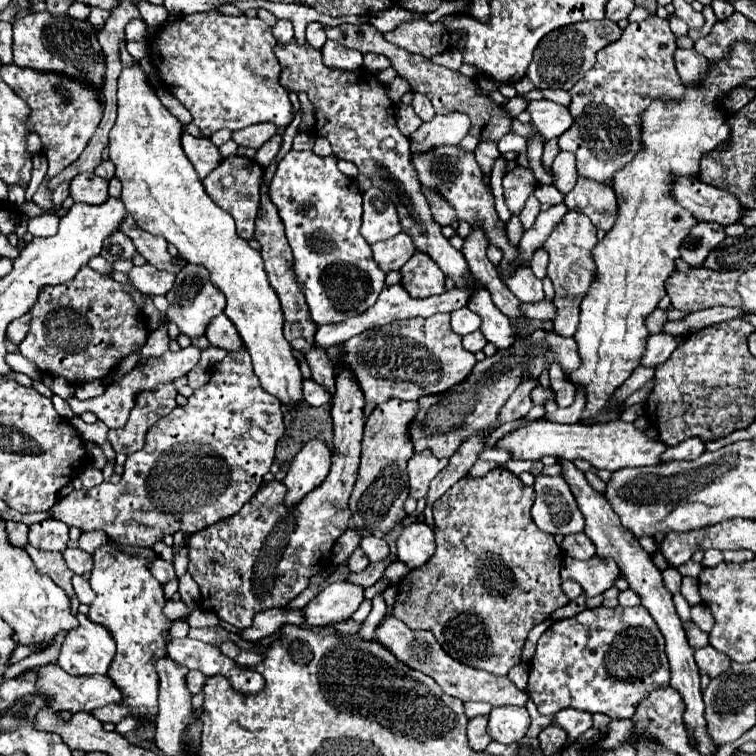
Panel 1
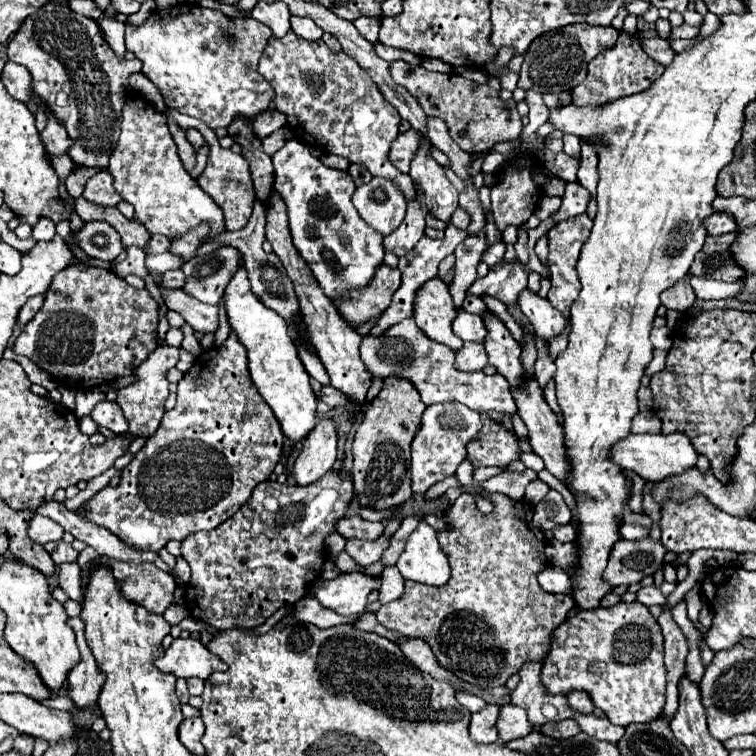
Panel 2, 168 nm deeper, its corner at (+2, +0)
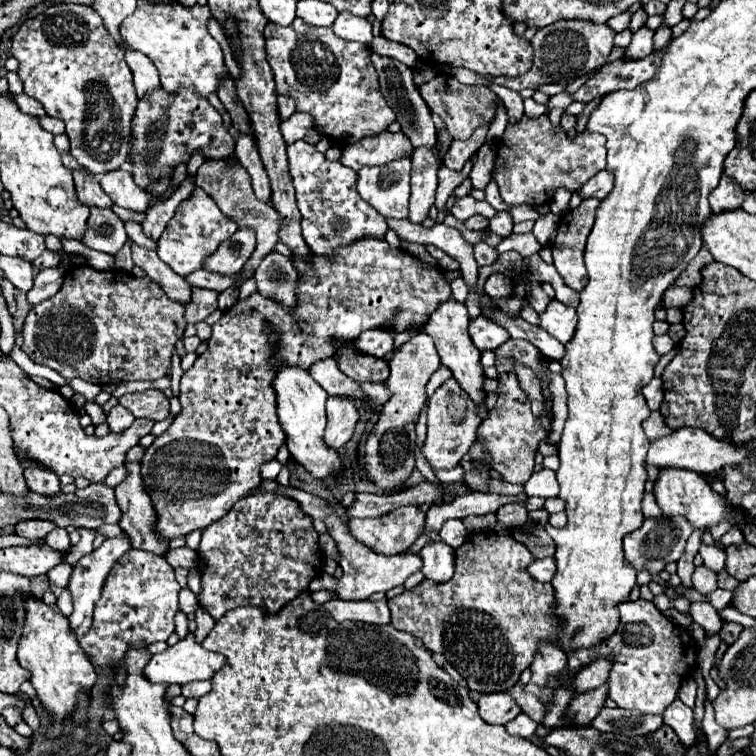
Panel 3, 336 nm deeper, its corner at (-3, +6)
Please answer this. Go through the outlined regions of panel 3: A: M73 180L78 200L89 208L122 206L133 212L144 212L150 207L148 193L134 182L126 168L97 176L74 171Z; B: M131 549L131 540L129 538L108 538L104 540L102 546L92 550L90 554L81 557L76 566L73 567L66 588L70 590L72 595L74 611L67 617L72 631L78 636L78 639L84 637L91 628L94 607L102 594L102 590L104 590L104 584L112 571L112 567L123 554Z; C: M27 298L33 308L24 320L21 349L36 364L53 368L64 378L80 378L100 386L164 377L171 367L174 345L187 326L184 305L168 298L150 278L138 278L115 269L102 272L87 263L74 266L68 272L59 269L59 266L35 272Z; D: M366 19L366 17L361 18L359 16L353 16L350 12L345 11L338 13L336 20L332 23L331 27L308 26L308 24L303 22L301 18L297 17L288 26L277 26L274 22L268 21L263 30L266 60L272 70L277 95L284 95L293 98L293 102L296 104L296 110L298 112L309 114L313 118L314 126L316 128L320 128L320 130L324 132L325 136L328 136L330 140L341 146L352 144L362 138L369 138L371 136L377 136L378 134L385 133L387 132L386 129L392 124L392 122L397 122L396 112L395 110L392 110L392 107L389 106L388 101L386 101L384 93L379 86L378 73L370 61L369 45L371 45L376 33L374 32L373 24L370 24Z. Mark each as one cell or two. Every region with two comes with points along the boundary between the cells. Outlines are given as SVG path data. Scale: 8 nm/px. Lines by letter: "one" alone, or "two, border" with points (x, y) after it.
A: two, border (96, 176), (97, 184), (101, 190), (115, 204)
B: one
C: two, border (66, 272), (57, 291), (33, 306)
D: two, border (331, 26), (331, 29), (338, 37), (359, 41), (362, 44), (368, 45)

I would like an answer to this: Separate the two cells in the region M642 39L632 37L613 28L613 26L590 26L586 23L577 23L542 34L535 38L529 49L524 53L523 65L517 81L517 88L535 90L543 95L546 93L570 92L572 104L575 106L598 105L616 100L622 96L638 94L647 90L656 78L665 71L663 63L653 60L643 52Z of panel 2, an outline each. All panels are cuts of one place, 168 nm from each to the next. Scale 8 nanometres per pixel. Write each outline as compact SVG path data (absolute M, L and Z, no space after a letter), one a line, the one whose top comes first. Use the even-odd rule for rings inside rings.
M577 23L542 34L535 38L524 53L523 65L517 81L517 88L546 93L570 92L583 81L588 71L588 63L601 52L614 48L620 31L613 26L590 26Z
M620 32L614 48L601 52L588 63L586 77L574 90L570 90L572 104L580 107L598 105L647 90L651 83L663 74L665 66L645 54L641 43L642 39Z

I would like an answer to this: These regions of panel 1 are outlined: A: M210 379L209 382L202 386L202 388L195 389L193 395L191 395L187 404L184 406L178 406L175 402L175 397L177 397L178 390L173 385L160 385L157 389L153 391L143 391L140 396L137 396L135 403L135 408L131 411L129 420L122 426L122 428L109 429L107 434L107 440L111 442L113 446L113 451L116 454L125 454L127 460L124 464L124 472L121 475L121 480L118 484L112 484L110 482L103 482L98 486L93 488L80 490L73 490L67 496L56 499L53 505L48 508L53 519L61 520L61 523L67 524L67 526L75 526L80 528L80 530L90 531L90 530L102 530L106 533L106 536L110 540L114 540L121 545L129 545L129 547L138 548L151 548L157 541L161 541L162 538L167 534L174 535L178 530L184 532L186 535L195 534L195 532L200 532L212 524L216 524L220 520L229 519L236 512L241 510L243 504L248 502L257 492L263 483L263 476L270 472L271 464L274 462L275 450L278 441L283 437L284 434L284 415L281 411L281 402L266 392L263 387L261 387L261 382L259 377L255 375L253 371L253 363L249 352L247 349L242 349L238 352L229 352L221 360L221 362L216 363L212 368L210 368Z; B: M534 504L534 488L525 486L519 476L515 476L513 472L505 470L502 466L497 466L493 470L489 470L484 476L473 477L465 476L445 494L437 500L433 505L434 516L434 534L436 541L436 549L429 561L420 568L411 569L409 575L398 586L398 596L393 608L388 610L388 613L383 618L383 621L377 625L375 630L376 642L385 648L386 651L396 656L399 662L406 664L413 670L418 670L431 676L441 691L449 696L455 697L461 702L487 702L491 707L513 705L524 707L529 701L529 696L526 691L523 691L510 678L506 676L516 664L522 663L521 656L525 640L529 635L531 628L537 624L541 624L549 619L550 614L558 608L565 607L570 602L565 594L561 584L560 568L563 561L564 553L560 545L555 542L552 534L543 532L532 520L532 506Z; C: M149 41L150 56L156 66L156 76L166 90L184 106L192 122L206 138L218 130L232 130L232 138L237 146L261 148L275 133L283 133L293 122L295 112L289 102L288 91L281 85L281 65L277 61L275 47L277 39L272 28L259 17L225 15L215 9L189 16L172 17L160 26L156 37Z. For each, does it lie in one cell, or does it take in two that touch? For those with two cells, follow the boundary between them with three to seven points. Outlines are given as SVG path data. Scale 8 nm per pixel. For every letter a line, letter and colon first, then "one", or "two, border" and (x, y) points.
A: two, border (177, 406), (159, 419), (146, 432), (143, 447), (127, 456)
B: two, border (388, 613), (413, 629), (428, 629), (436, 641), (459, 661), (505, 675)
C: two, border (233, 131), (256, 123), (270, 122), (277, 132)

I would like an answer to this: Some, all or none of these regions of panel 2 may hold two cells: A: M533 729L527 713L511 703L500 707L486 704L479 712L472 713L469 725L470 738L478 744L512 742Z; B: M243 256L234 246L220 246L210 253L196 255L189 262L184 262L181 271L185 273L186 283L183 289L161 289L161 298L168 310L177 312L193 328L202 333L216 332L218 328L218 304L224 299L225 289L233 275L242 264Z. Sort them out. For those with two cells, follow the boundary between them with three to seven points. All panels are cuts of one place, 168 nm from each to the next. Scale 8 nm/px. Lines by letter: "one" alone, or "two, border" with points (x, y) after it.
A: two, border (500, 707), (495, 725), (499, 741)
B: two, border (183, 289), (204, 303), (215, 305)

